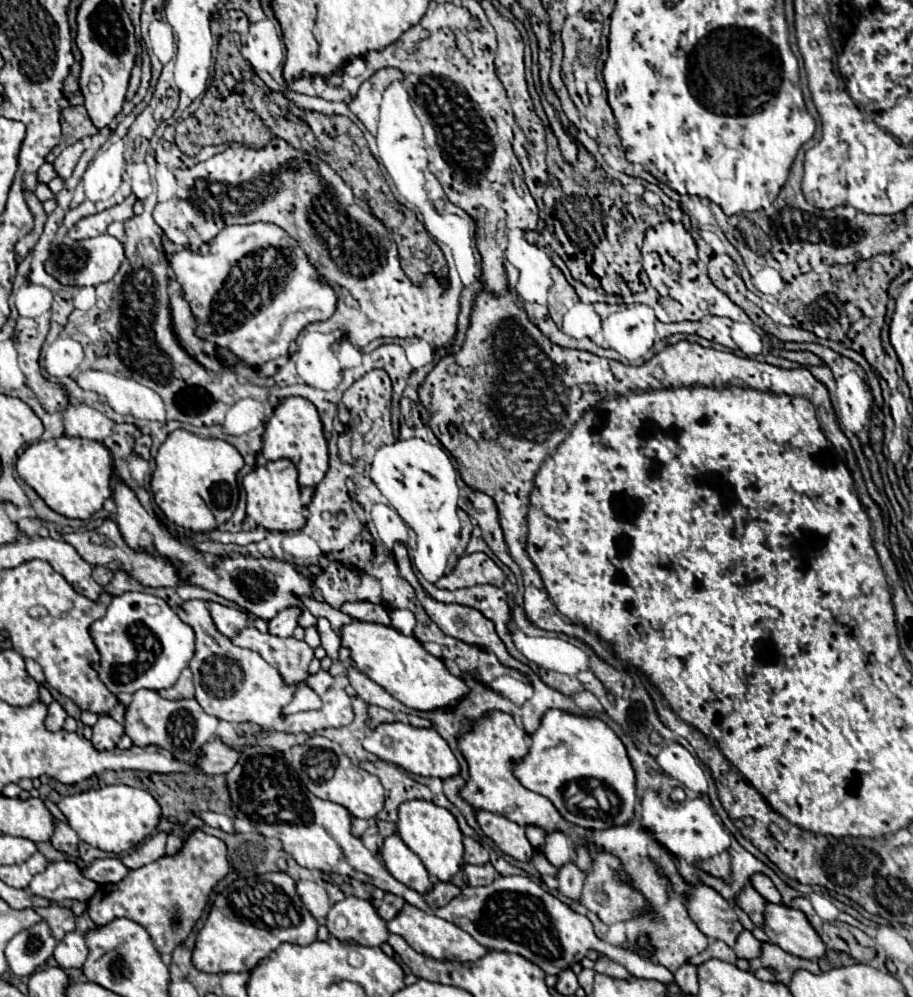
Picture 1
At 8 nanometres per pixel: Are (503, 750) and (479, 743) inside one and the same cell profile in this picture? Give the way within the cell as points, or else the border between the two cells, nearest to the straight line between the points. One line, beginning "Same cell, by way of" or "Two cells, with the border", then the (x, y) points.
Same cell, by way of (480, 739)

